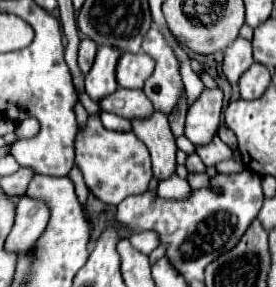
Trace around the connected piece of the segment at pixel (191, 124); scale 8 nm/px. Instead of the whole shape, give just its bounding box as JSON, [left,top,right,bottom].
[184,88,224,144]

